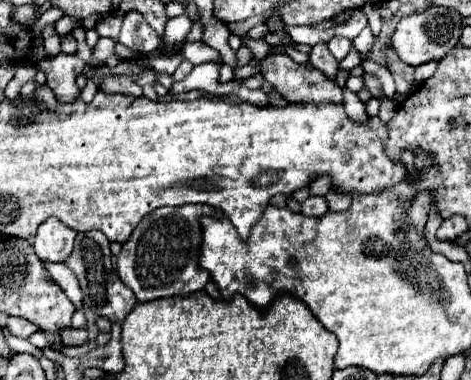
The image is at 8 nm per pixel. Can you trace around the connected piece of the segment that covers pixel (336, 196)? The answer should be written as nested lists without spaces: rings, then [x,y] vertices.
[[[334,191],[328,193],[326,199],[328,199],[328,205],[330,205],[330,211],[346,211],[350,207],[350,201],[352,201],[352,197],[340,195],[340,193],[334,193]]]

